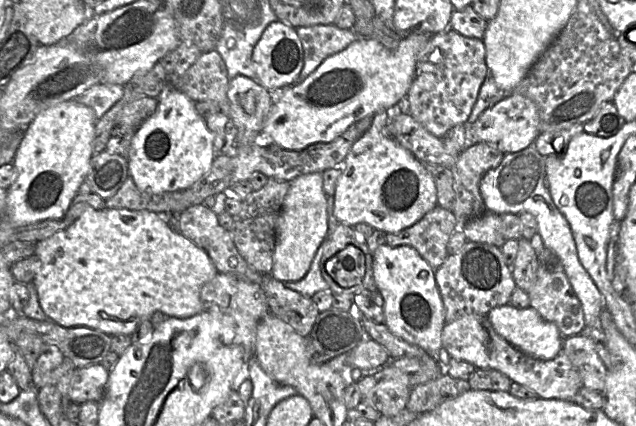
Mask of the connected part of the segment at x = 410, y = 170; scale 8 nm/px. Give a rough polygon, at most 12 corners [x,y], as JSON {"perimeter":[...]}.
{"perimeter":[[383,134],[349,150],[334,216],[387,233],[438,205],[425,166]]}

